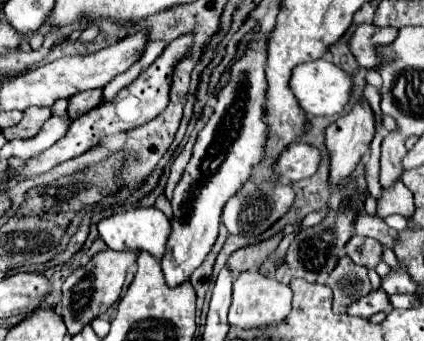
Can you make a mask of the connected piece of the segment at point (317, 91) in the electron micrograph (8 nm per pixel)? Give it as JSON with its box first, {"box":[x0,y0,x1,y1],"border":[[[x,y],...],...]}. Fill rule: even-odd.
{"box":[289,58,351,116],"border":[[[319,58],[313,62],[305,62],[301,66],[295,66],[291,72],[289,88],[305,114],[309,114],[309,116],[333,116],[333,114],[339,114],[345,108],[345,104],[349,102],[351,78],[333,62]]]}

